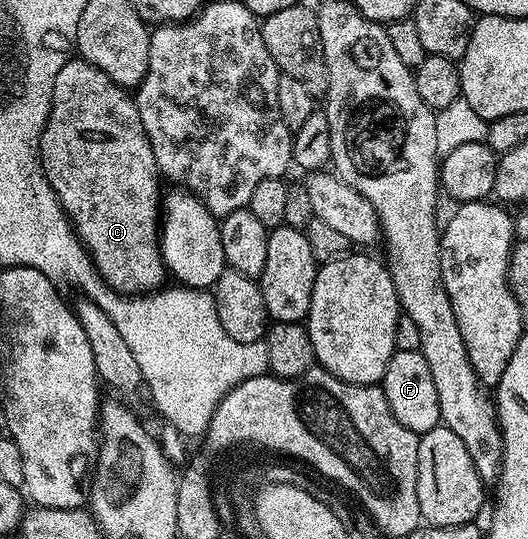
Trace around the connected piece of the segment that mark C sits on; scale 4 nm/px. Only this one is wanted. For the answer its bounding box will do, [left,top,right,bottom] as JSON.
[41,60,167,294]

